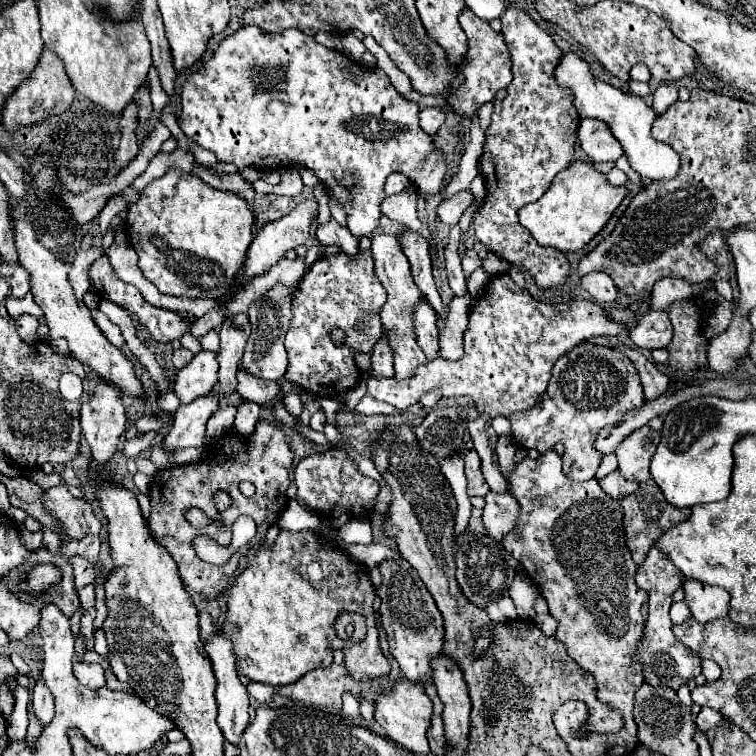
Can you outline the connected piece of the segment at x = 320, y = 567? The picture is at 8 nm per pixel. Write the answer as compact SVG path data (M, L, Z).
M281 531L273 545L263 545L249 567L235 579L229 589L227 617L221 627L223 635L233 643L237 655L237 671L251 681L283 687L299 681L307 671L329 667L333 651L345 649L345 641L337 637L335 621L341 613L359 613L367 623L375 623L373 599L375 589L369 581L369 569L349 559L343 549L319 533L289 533Z

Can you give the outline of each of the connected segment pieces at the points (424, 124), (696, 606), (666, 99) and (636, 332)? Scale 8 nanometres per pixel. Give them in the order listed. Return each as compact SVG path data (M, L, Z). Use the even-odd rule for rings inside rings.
M425 107L420 111L419 125L432 137L446 120L446 113L439 107Z
M687 579L683 583L685 591L685 603L691 609L691 615L699 623L707 623L715 617L725 617L727 615L727 601L729 593L723 591L723 587L711 587L699 581Z
M665 83L665 85L659 85L659 89L653 93L653 105L651 107L657 115L663 115L675 101L677 101L677 87Z
M651 311L631 329L631 339L641 349L667 347L673 337L673 325L667 311Z

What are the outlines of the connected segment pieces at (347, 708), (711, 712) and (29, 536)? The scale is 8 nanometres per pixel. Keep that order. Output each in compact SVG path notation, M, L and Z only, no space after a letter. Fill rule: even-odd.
M346 693L343 696L342 711L346 716L355 717L359 715L359 702L352 694Z
M701 707L701 711L695 717L695 725L697 725L697 729L701 733L707 733L707 731L713 731L717 727L725 727L727 725L727 719L719 711L715 711L715 709Z
M41 531L37 533L27 532L23 535L21 532L20 537L21 543L29 551L34 551L42 546L43 533Z

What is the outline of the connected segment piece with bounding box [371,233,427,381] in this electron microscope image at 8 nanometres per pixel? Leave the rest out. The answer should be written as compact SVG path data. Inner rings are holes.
M375 233L373 243L371 243L371 253L375 259L375 273L381 281L381 285L387 291L387 301L381 307L381 323L385 329L385 337L393 349L393 367L395 367L395 375L393 379L397 381L405 381L411 379L415 369L419 365L423 365L427 361L427 357L423 355L423 349L417 345L415 339L415 321L413 321L413 311L417 307L417 303L421 301L419 295L419 287L415 287L415 281L411 279L411 269L409 269L409 261L405 257L405 253L401 251L401 245L397 241L397 237L393 235L385 235L385 233Z

